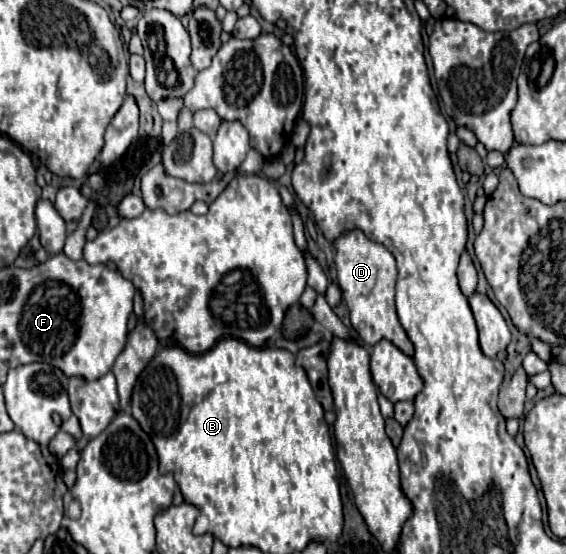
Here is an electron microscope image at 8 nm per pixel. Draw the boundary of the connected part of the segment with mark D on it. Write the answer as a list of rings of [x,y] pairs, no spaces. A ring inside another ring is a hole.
[[[352,230],[340,236],[334,242],[336,248],[336,270],[338,270],[338,284],[342,288],[342,296],[346,300],[348,292],[348,310],[352,328],[358,332],[364,344],[374,346],[380,340],[390,340],[398,346],[404,354],[414,354],[414,344],[410,342],[408,334],[404,332],[395,306],[396,262],[394,256],[378,242],[368,240],[360,230]]]

